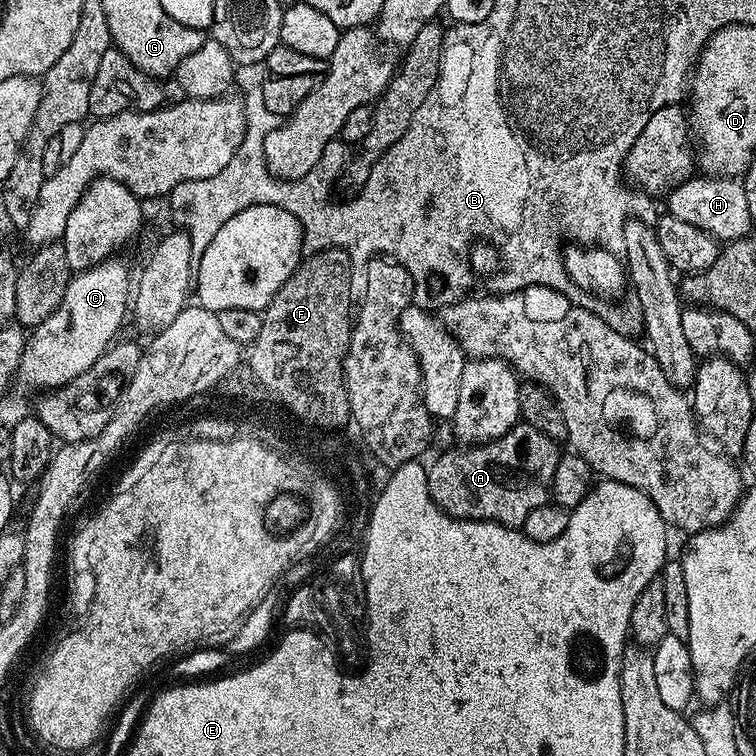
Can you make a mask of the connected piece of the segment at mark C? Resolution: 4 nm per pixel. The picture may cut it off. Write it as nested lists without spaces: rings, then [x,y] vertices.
[[[116,263],[97,264],[95,268],[73,275],[58,310],[54,310],[46,322],[31,329],[20,359],[19,379],[44,388],[40,390],[55,390],[90,370],[90,366],[113,346],[124,324],[124,315],[130,312],[128,268]]]

